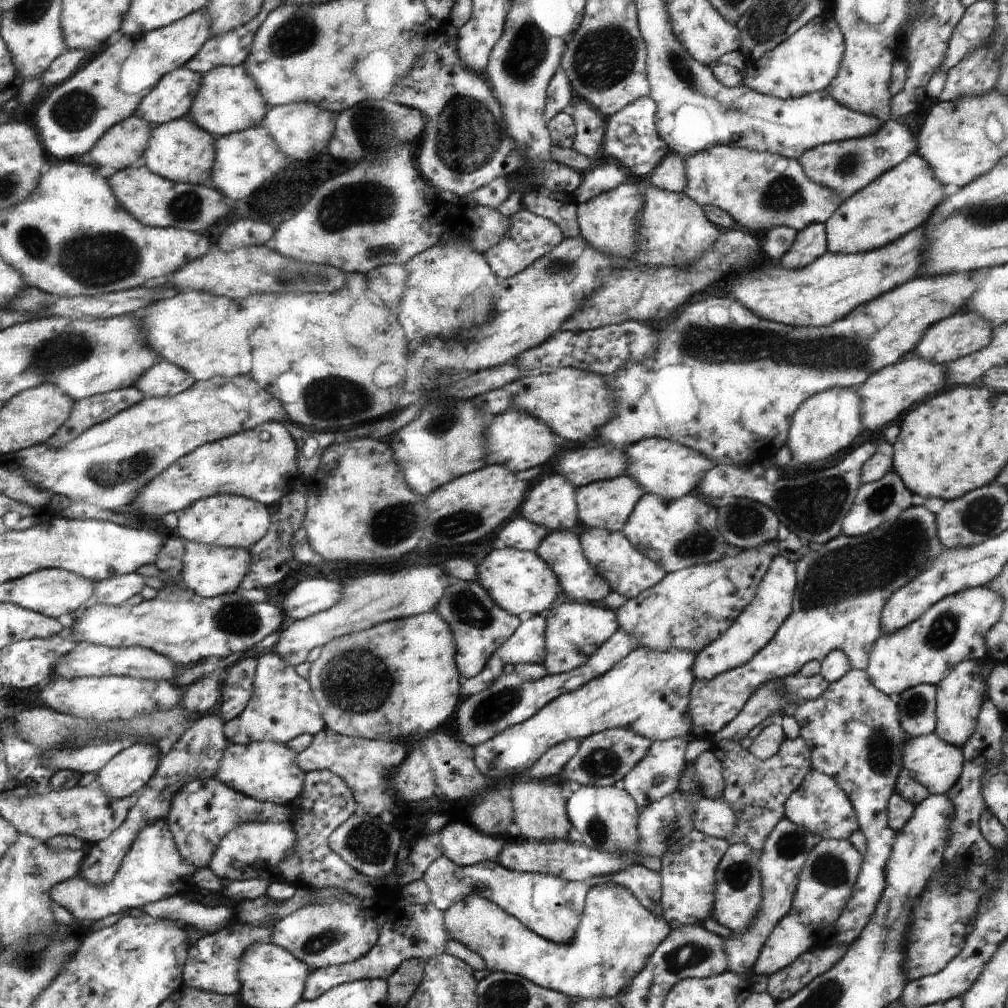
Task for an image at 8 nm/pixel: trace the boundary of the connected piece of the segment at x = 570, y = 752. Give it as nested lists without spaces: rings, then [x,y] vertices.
[[[565,740],[564,743],[554,745],[552,748],[546,750],[535,765],[530,768],[530,776],[534,776],[536,780],[556,776],[560,774],[568,762],[580,750],[581,741],[579,740]]]

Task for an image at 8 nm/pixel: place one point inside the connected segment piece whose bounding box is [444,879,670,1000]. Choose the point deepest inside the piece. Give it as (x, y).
(617, 935)

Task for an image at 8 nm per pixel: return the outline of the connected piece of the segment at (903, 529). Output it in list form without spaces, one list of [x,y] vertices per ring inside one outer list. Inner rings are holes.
[[[911,506],[901,512],[896,520],[881,525],[865,536],[848,537],[844,534],[834,537],[826,544],[812,544],[808,552],[796,562],[796,594],[789,618],[782,623],[772,642],[762,648],[748,664],[726,671],[712,680],[696,680],[689,695],[690,716],[693,717],[694,737],[711,738],[721,728],[728,726],[744,710],[745,704],[756,690],[770,679],[777,680],[797,675],[810,661],[822,662],[832,651],[842,650],[850,660],[850,669],[866,670],[880,635],[882,611],[899,588],[916,580],[927,563],[938,558],[947,547],[938,538],[937,517],[923,506]]]

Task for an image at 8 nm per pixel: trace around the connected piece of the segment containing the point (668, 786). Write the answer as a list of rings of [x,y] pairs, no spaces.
[[[680,738],[664,742],[652,741],[646,756],[636,766],[633,766],[632,770],[620,781],[619,784],[634,798],[641,811],[644,811],[649,804],[664,799],[666,794],[672,794],[676,790],[676,784],[680,784],[678,776],[686,766],[686,758],[684,758],[684,750],[688,750],[686,744],[689,742],[680,740]]]

